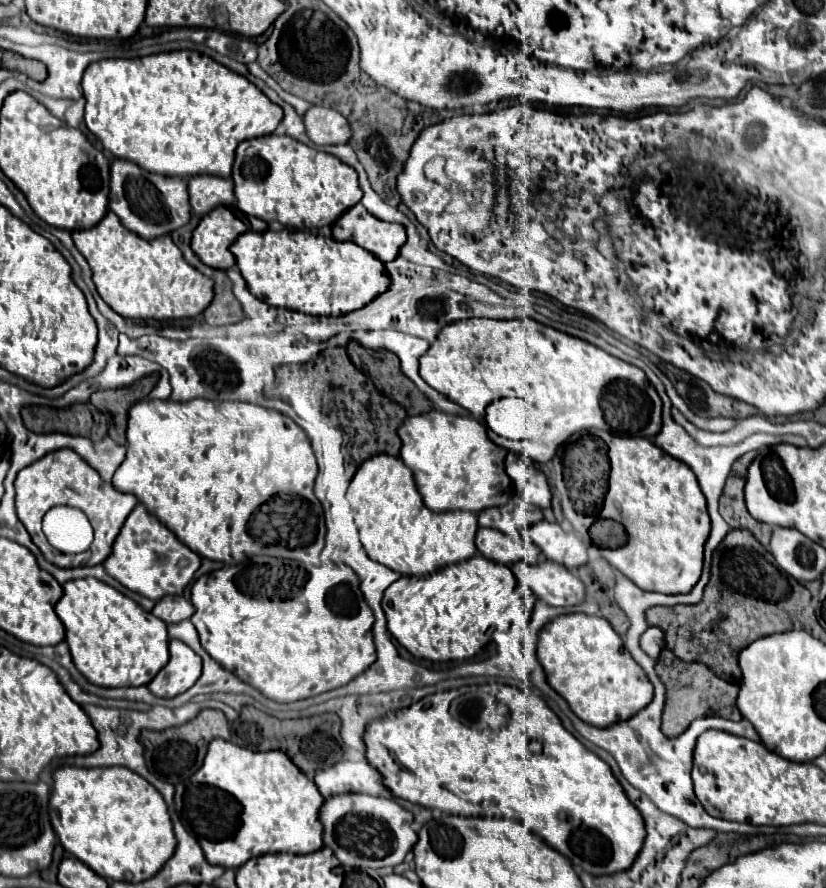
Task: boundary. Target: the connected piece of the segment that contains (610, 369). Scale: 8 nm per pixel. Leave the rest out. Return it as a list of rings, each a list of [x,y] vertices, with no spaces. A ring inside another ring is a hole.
[[[470,318],[470,320],[458,320],[444,326],[438,338],[430,344],[428,352],[420,358],[420,376],[434,390],[440,390],[440,394],[444,394],[448,400],[466,408],[480,424],[484,424],[484,410],[492,400],[502,396],[520,396],[525,400],[524,410],[529,417],[528,423],[531,423],[529,430],[537,431],[536,438],[516,440],[516,442],[514,440],[508,442],[496,434],[490,434],[490,438],[498,446],[506,444],[510,450],[526,454],[538,464],[550,462],[558,446],[562,446],[572,434],[580,430],[606,428],[616,436],[654,438],[662,426],[662,418],[660,418],[662,402],[640,368],[606,354],[594,344],[588,344],[580,338],[558,332],[530,318],[522,318],[522,320]]]

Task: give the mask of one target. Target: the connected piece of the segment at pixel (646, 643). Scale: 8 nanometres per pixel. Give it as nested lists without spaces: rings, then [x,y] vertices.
[[[650,626],[650,628],[642,634],[642,638],[640,638],[640,646],[642,646],[642,650],[644,650],[648,656],[652,656],[652,658],[656,660],[658,654],[660,654],[660,650],[664,648],[664,634],[662,634],[662,630]]]

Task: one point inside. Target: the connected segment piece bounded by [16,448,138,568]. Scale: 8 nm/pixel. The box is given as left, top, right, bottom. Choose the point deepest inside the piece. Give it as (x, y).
(62, 477)

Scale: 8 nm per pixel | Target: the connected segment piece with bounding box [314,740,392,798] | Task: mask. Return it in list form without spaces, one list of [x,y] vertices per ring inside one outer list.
[[[343,741],[342,762],[330,766],[328,770],[316,774],[314,782],[324,798],[330,798],[334,794],[344,794],[348,788],[352,792],[372,794],[372,796],[386,796],[390,798],[390,790],[386,790],[380,782],[380,772],[366,760],[348,760],[346,758],[346,744]]]

